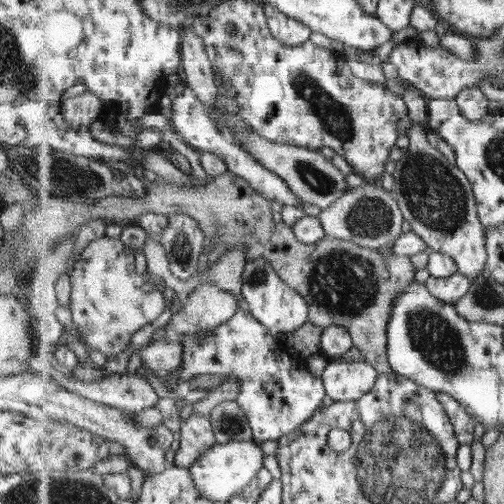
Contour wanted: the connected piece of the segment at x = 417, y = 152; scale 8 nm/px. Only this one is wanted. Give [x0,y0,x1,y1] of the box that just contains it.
[391,125,487,280]

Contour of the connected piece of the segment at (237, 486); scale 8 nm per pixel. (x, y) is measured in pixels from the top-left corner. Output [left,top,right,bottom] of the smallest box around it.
[188,438,263,502]

